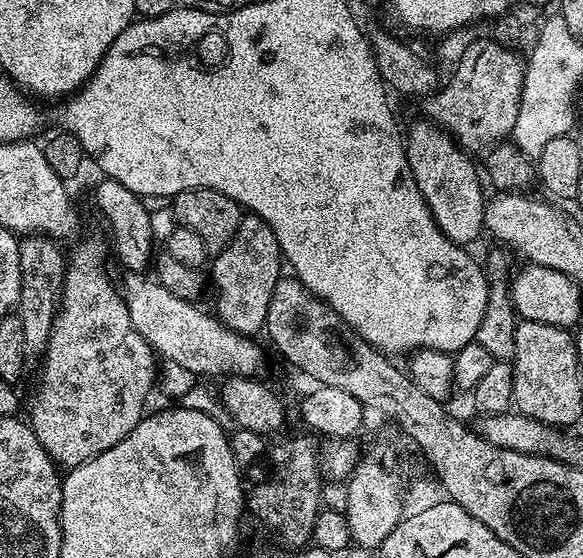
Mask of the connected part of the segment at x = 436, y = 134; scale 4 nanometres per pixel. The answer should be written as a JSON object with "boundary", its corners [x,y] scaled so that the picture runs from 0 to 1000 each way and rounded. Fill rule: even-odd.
{"boundary":[[[722,211],[698,235],[693,244],[700,297],[707,305],[707,319],[714,319],[714,333],[748,398],[748,405],[777,434],[794,441],[804,439],[804,430],[813,430],[820,421],[828,421],[834,398],[835,353],[827,353],[827,330],[820,324],[820,308],[804,278],[786,262],[784,251],[750,222],[736,213]]]}

